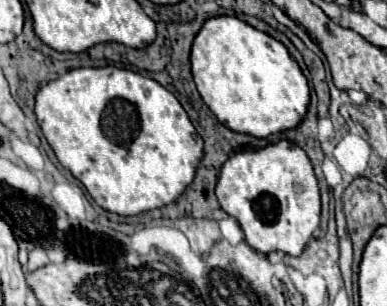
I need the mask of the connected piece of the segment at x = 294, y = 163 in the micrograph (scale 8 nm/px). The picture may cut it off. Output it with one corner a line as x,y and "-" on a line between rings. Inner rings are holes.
277,140
257,150
237,150
221,166
217,200
239,222
245,242
263,254
281,250
299,256
321,220
321,198
313,166
305,150
289,140

